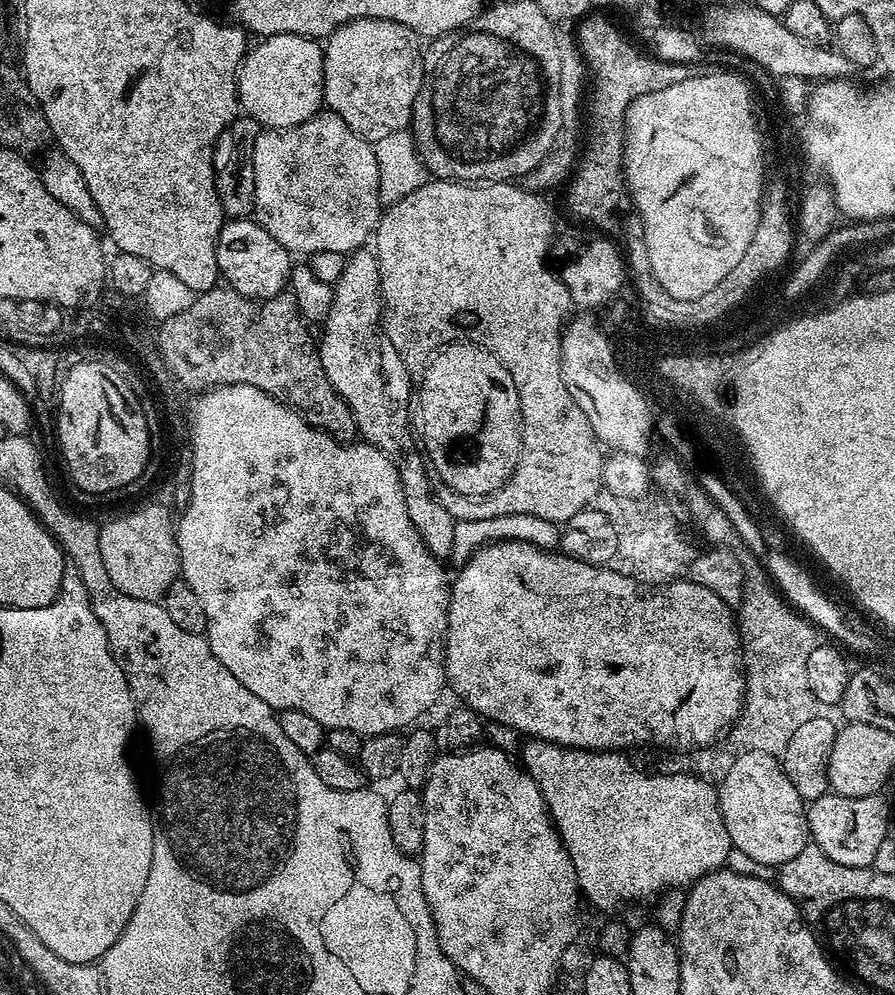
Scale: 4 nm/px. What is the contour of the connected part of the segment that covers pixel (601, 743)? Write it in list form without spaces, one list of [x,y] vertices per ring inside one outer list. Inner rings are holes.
[[[494,540],[491,544],[484,544],[481,548],[476,549],[471,558],[459,565],[457,572],[460,573],[457,574],[456,580],[454,576],[448,593],[448,625],[444,639],[444,674],[450,688],[453,688],[464,699],[461,701],[467,707],[473,708],[485,721],[497,720],[498,723],[505,724],[506,727],[513,728],[516,732],[521,732],[524,738],[545,740],[551,744],[560,744],[564,748],[608,748],[608,744],[640,744],[641,742],[680,744],[680,748],[684,748],[684,744],[705,744],[708,740],[712,740],[712,736],[716,736],[716,732],[720,732],[720,728],[724,728],[724,724],[728,724],[728,720],[732,720],[732,716],[736,716],[736,708],[740,709],[742,703],[740,699],[743,689],[742,649],[733,609],[729,608],[714,590],[710,590],[704,585],[698,585],[688,580],[669,580],[668,583],[659,586],[641,586],[631,575],[623,576],[622,573],[615,572],[614,568],[587,564],[572,556],[565,555],[560,550],[539,548],[536,544],[527,544],[525,540]]]

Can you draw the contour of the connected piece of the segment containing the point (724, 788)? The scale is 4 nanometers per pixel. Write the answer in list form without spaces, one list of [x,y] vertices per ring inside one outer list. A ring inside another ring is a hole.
[[[742,753],[730,766],[726,778],[722,778],[718,795],[722,822],[733,849],[756,864],[779,866],[790,862],[809,839],[806,802],[794,790],[794,782],[786,778],[784,765],[775,756]]]

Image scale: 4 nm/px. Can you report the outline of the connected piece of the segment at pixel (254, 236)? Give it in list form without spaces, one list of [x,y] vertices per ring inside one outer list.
[[[229,219],[220,232],[216,253],[220,275],[227,287],[247,296],[249,300],[268,300],[281,295],[289,287],[293,257],[281,244],[274,242],[274,238],[270,238],[270,234],[266,234],[266,230],[255,219]]]

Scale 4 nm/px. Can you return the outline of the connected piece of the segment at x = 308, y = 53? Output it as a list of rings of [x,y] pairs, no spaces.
[[[294,34],[270,36],[261,39],[259,43],[240,61],[236,90],[241,109],[253,116],[265,129],[298,126],[321,111],[325,103],[325,49],[309,37]]]

